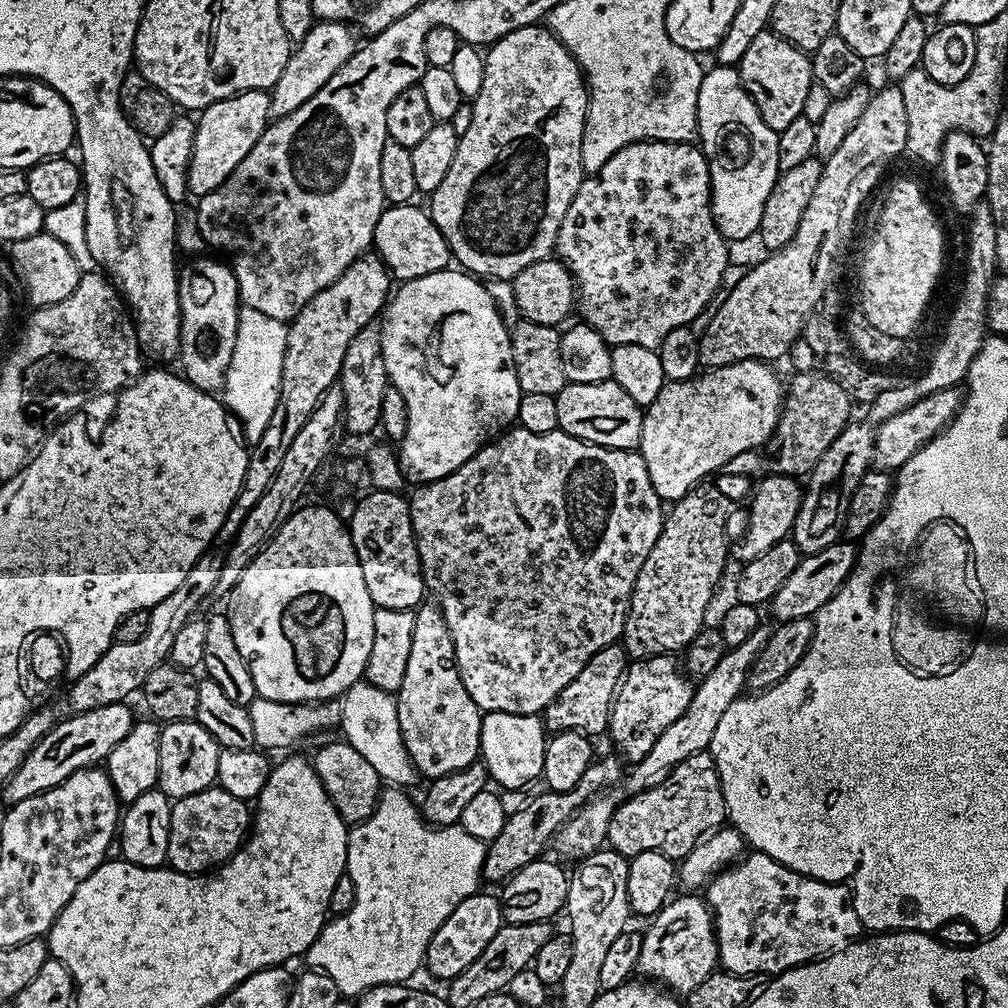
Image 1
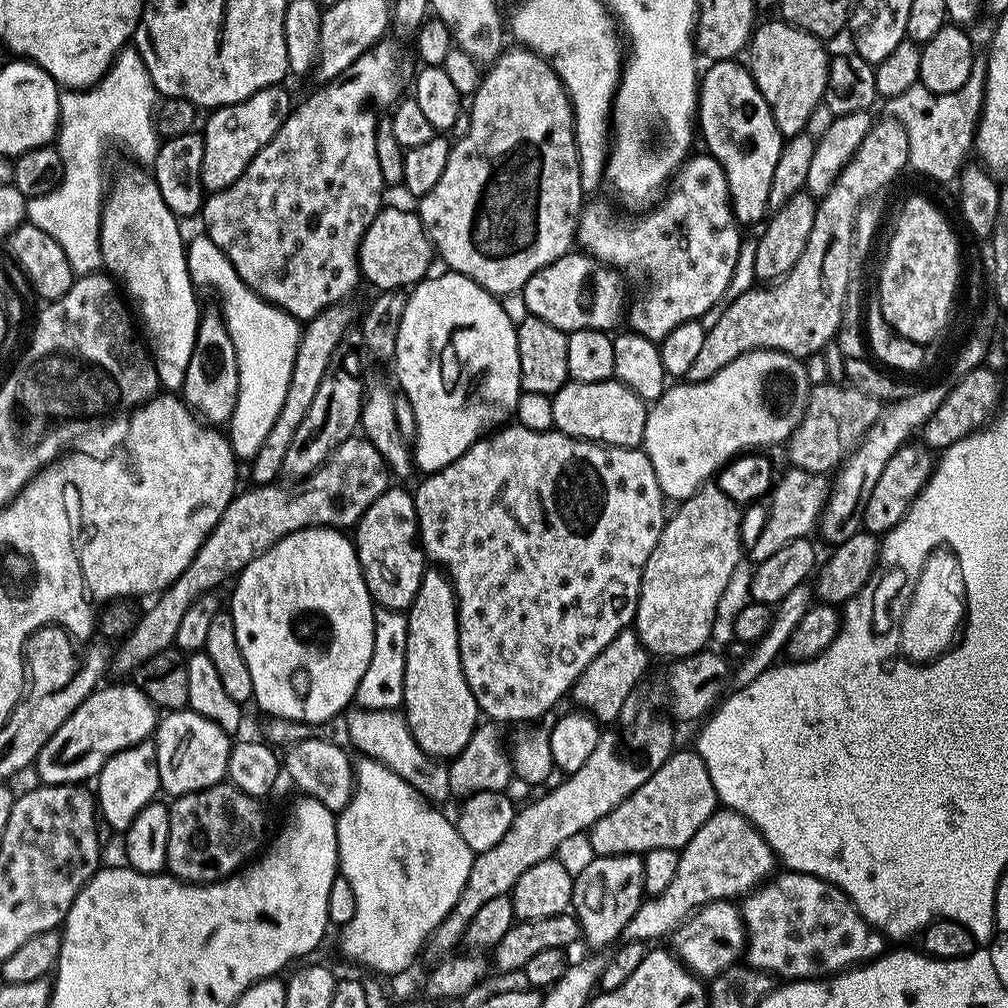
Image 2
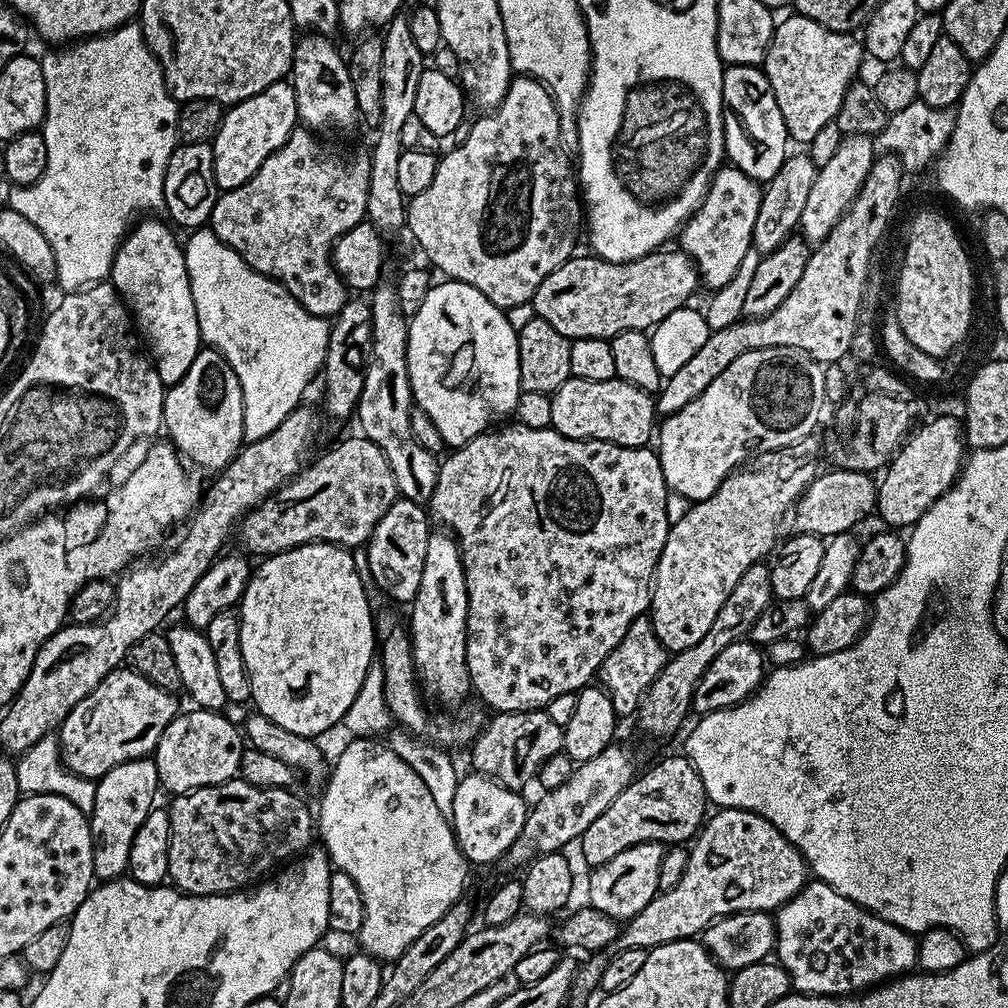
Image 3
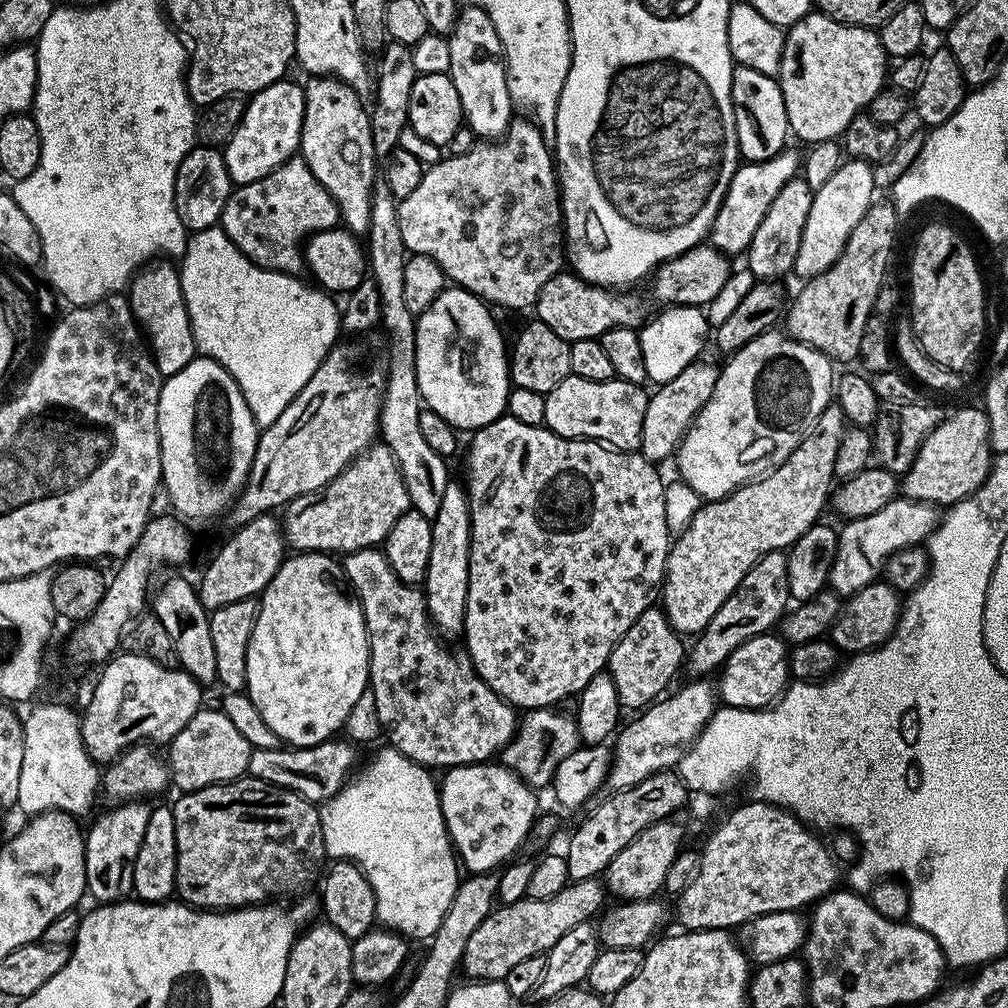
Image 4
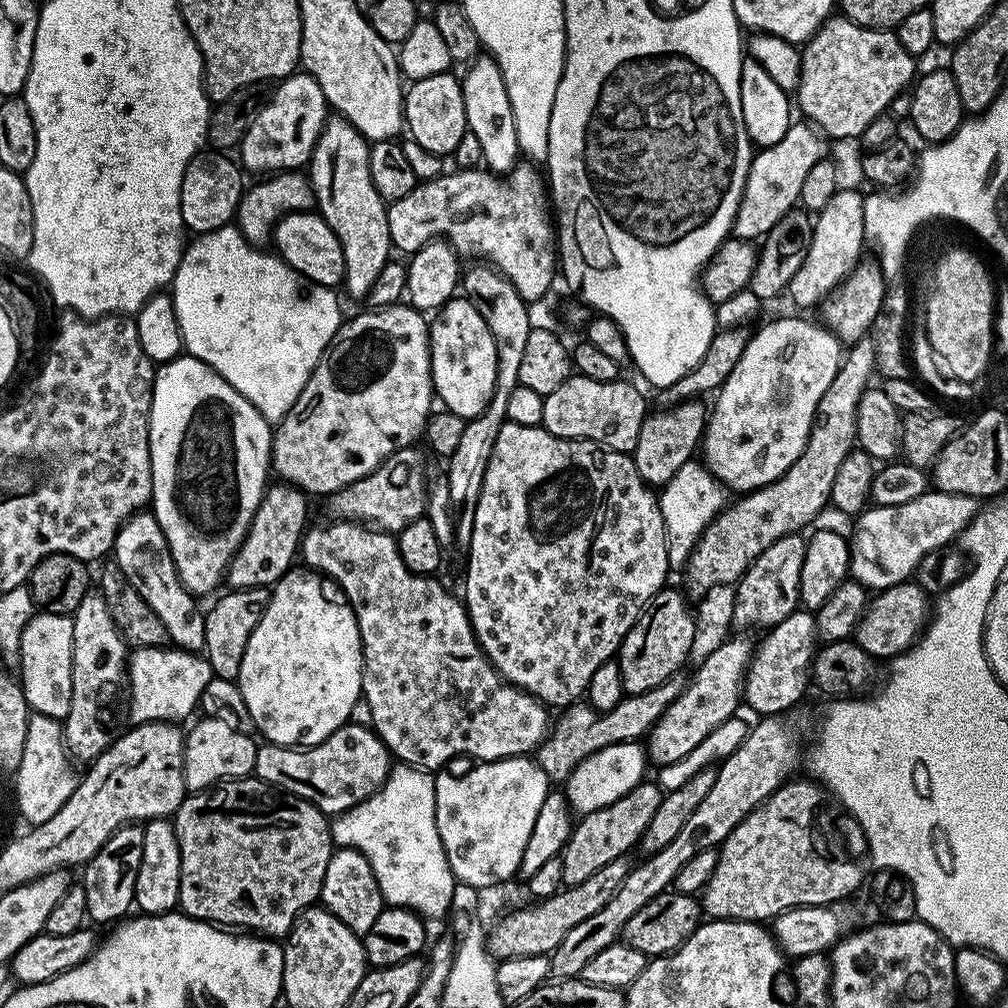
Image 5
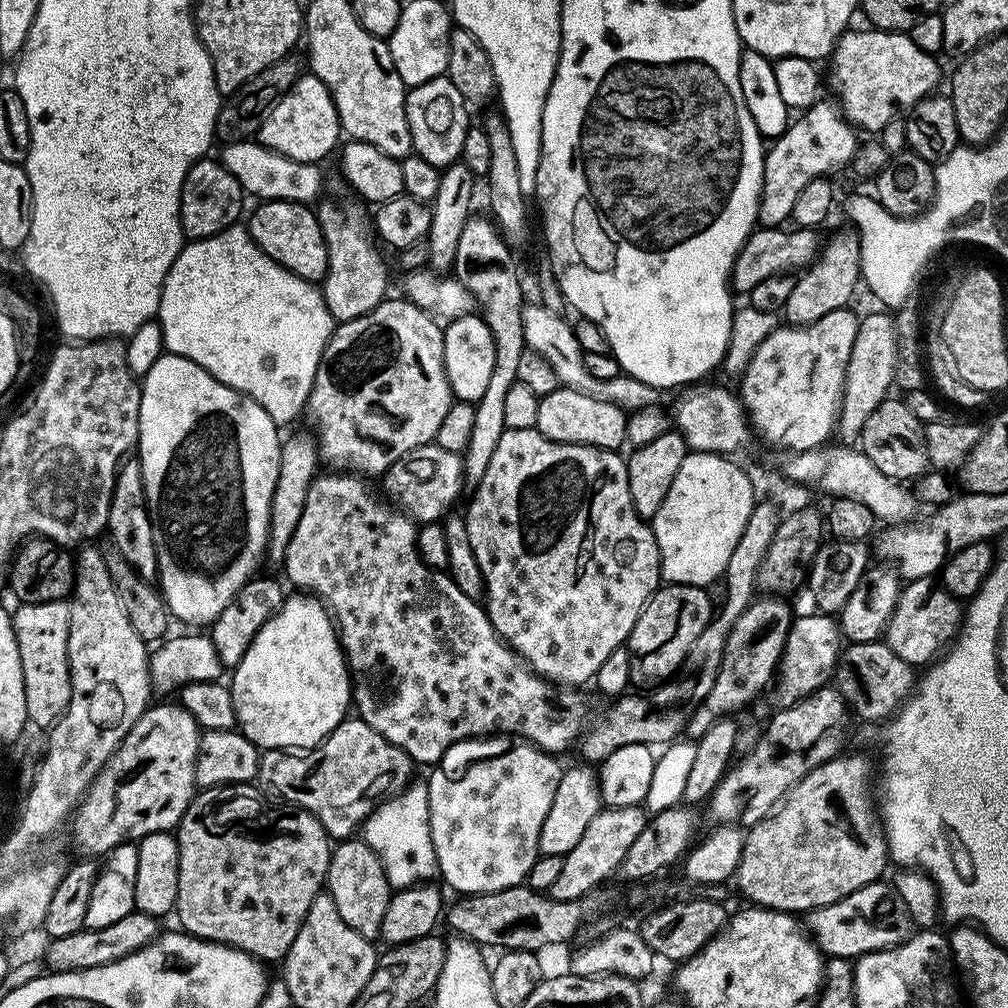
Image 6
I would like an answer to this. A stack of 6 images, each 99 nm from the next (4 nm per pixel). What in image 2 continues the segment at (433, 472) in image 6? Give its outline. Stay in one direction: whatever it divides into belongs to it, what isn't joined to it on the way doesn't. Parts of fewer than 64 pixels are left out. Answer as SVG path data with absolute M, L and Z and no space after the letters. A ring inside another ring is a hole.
M353 438L339 444L331 458L314 470L314 474L287 486L289 488L283 488L280 482L252 486L249 492L241 491L232 497L190 566L186 566L184 573L170 587L159 593L157 600L160 601L141 615L132 633L119 643L117 648L120 649L111 653L110 668L113 673L135 673L136 667L146 662L146 658L173 647L178 626L192 603L200 596L215 593L215 588L223 580L231 581L239 576L246 565L286 538L286 534L294 534L303 528L348 530L359 524L374 498L390 487L390 473L382 454L374 450L370 441Z

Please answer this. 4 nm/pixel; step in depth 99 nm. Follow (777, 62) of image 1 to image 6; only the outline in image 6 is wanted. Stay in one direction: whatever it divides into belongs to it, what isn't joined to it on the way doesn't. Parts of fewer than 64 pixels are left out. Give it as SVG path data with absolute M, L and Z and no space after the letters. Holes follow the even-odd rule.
M845 31L833 48L830 57L832 69L826 72L826 84L836 91L835 99L844 113L844 119L853 128L864 134L879 134L887 123L901 114L907 113L918 101L937 91L936 83L940 80L940 64L937 57L926 50L914 46L911 35L907 32L868 32Z

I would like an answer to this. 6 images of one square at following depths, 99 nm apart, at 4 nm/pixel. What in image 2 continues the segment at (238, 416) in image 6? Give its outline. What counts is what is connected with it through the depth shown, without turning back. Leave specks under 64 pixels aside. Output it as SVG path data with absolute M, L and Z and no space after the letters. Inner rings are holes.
M205 311L200 317L196 349L190 354L190 366L186 370L182 399L209 425L220 426L231 421L237 398L238 358L234 350L234 342L230 338L228 327L224 325L223 315L219 311Z

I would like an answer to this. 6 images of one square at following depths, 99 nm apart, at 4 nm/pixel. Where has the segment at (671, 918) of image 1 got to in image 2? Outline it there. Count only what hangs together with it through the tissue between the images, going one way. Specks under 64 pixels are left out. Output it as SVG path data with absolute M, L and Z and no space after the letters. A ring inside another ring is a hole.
M715 900L696 909L687 920L676 927L670 937L671 951L689 972L701 978L711 978L733 967L745 955L748 933L744 931L744 917L735 903Z

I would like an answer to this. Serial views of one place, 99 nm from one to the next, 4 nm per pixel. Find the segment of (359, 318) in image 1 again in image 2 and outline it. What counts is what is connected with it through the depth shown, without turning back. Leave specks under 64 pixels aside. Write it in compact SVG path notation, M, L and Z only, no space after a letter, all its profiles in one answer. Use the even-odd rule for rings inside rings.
M341 302L330 306L303 325L298 354L294 358L294 370L290 374L290 386L286 390L286 402L282 402L282 410L278 410L278 418L274 418L274 426L270 428L266 442L262 442L262 450L258 450L258 454L250 461L253 485L263 486L273 483L281 475L282 462L286 458L290 441L294 439L298 426L302 426L302 418L306 418L306 413L314 402L314 394L318 394L318 386L322 383L332 356L336 353L338 342L342 342L342 338L350 330L351 324L348 324L352 320L350 305L351 303Z

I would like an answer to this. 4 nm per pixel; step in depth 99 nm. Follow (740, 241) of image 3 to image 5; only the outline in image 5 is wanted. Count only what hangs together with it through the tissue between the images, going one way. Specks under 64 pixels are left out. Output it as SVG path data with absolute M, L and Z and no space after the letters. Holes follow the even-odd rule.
M789 123L782 142L769 148L761 148L752 157L752 165L746 178L742 202L738 206L736 221L732 223L731 235L738 240L759 241L768 235L783 216L800 203L802 181L814 166L825 159L825 137L811 123Z

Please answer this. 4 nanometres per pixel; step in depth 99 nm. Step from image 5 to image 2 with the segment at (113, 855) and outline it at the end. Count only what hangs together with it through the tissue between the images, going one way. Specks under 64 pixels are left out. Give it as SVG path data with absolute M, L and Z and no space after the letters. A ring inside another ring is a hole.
M147 739L114 753L101 766L94 784L96 784L94 799L98 805L98 812L103 823L105 820L117 834L127 832L130 822L134 822L134 818L142 809L157 799L156 792L161 791L155 743L151 739Z

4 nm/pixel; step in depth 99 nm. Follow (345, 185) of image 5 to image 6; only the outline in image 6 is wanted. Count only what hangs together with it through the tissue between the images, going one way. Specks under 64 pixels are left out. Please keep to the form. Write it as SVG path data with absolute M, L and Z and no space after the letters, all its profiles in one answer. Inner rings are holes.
M321 203L321 208L318 208L328 251L328 269L322 281L322 291L326 306L336 322L353 320L374 310L389 295L388 268L384 265L383 254L380 253L381 245L374 239L370 212L367 212L369 209L363 203L355 203Z

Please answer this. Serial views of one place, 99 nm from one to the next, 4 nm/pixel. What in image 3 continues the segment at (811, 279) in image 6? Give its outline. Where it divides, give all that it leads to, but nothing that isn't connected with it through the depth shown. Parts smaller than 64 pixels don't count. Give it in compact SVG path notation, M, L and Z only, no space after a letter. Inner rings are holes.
M845 135L831 155L830 162L816 169L814 184L810 186L810 195L806 198L799 227L809 245L815 246L828 237L832 227L840 221L842 214L851 206L858 190L866 182L866 174L870 174L877 155L872 136Z

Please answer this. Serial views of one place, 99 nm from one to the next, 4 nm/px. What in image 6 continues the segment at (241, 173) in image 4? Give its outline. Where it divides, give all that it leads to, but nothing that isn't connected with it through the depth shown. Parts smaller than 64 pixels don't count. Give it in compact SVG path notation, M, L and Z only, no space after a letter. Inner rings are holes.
M311 74L301 75L262 122L258 140L278 154L307 164L320 164L332 151L333 155L341 143L342 133L338 110L323 82Z

